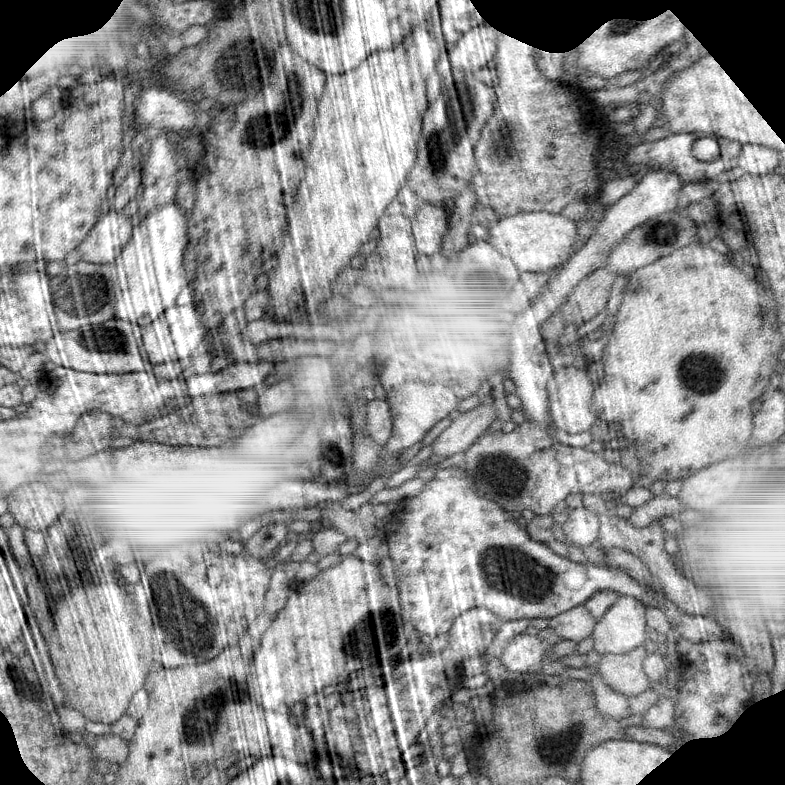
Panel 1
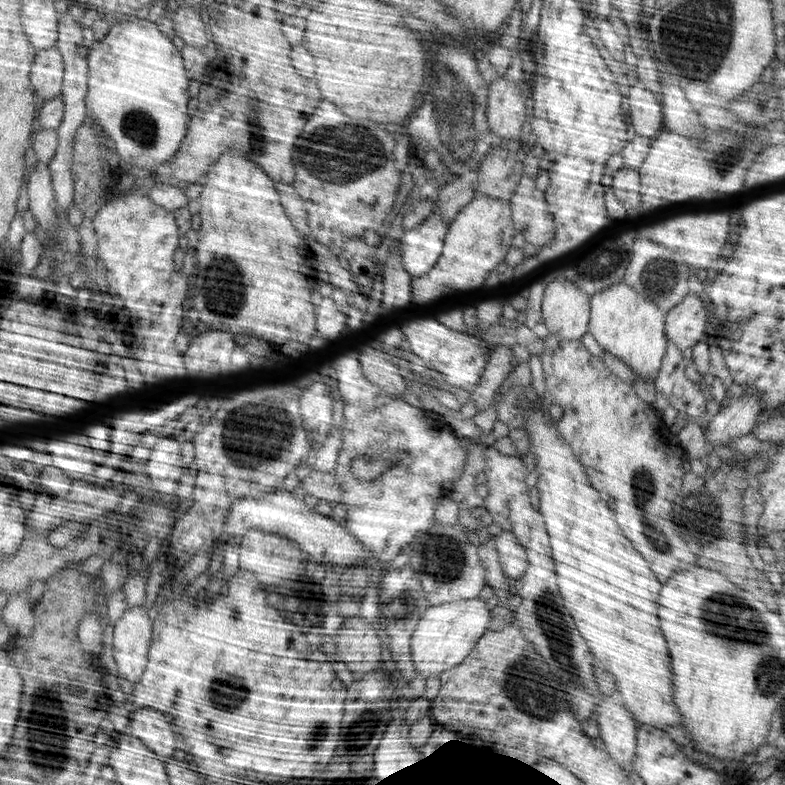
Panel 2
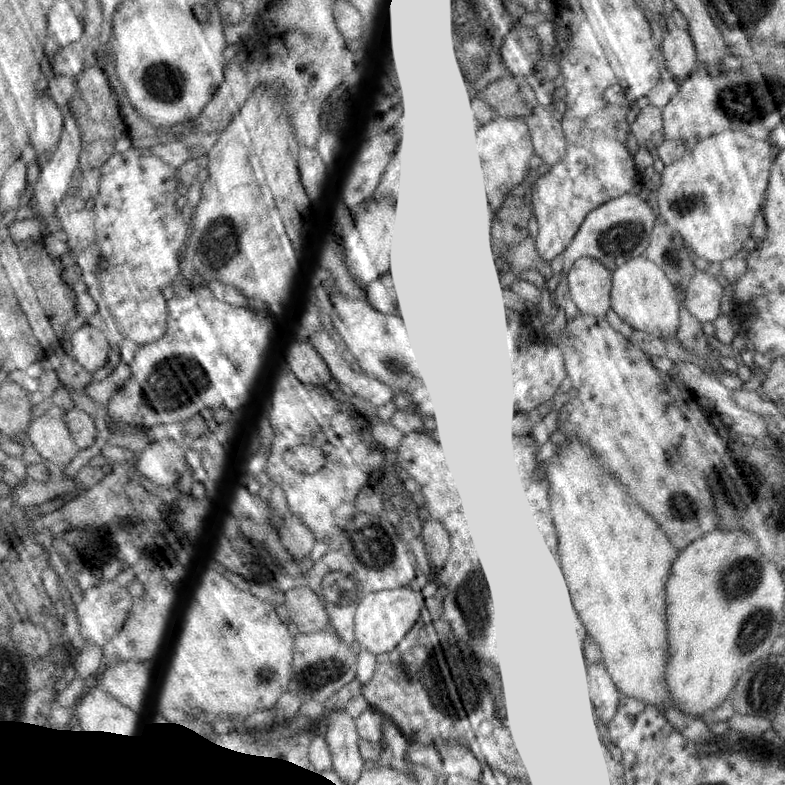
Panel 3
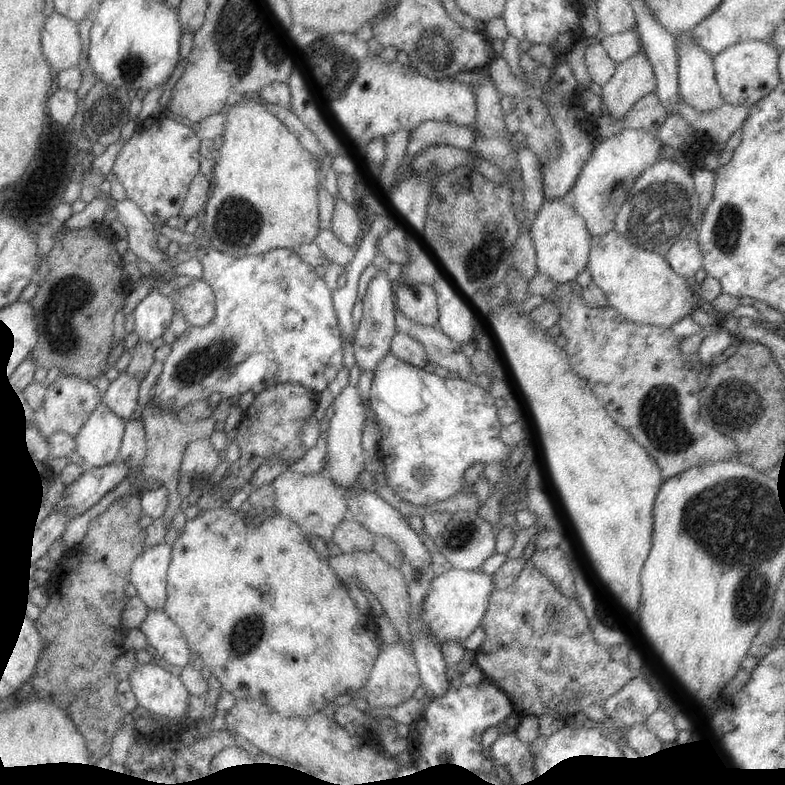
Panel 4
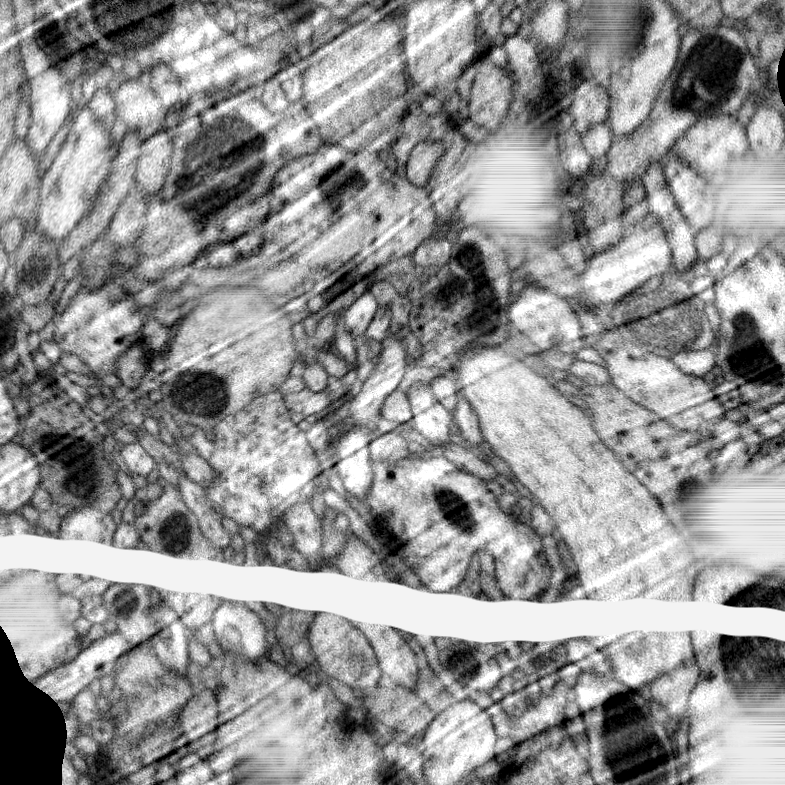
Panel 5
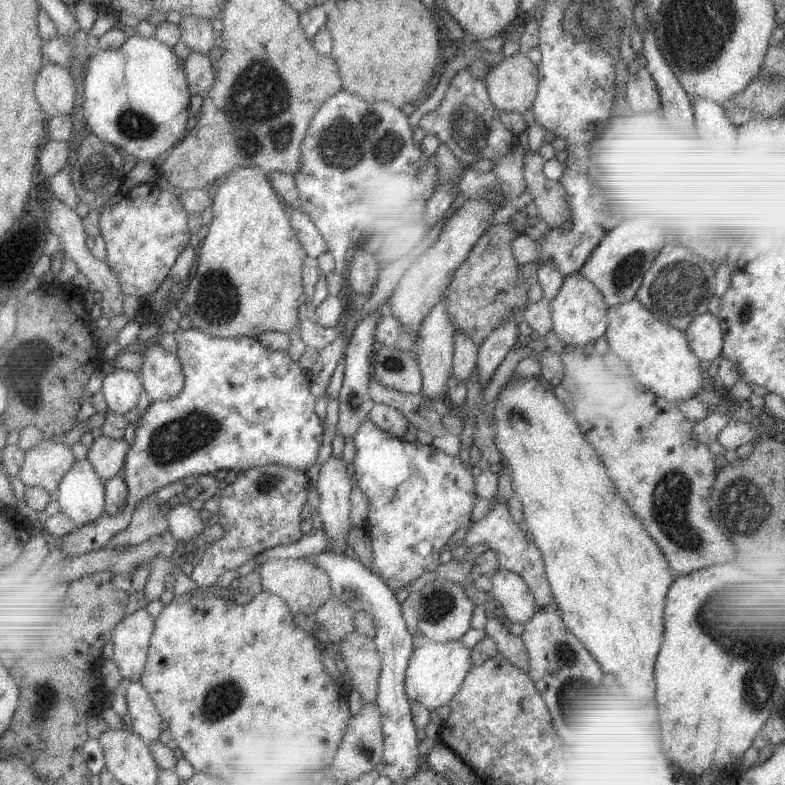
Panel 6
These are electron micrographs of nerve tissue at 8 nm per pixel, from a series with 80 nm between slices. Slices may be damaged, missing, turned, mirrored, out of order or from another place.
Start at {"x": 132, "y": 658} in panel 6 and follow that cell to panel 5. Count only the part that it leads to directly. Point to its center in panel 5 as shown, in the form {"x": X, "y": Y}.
{"x": 198, "y": 722}

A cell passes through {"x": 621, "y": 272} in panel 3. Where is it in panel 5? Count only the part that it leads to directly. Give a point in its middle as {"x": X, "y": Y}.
{"x": 683, "y": 401}

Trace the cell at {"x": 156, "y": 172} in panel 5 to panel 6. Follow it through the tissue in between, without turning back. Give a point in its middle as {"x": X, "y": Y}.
{"x": 198, "y": 70}

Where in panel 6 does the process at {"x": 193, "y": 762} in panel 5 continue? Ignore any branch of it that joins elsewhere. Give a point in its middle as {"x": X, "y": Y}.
{"x": 146, "y": 720}

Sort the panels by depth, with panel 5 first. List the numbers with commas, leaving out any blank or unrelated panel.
5, 4, 6, 1, 2, 3

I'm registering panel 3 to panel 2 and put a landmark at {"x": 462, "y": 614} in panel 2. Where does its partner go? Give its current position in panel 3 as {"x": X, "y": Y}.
{"x": 392, "y": 604}

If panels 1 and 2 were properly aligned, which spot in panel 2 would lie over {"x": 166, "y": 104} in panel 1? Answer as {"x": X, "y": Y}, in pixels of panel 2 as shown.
{"x": 722, "y": 438}

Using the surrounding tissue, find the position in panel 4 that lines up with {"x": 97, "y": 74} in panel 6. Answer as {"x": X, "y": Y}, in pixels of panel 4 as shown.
{"x": 101, "y": 18}

